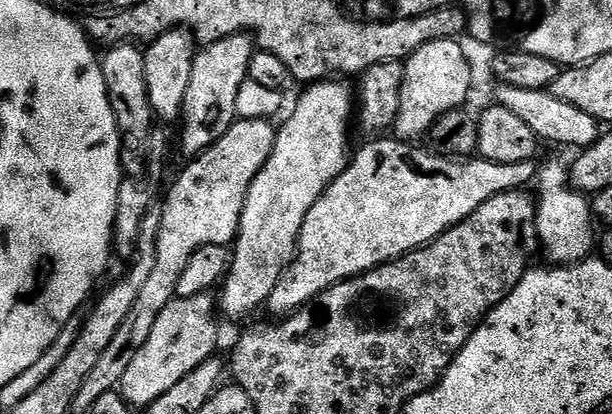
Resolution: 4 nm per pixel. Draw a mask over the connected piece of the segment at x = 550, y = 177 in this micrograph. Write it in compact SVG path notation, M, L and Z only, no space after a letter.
M549 162L540 167L535 179L536 186L537 240L540 253L545 253L553 261L550 263L554 267L573 266L576 262L585 261L595 250L595 219L590 199L569 187L566 167L561 167L557 162Z

